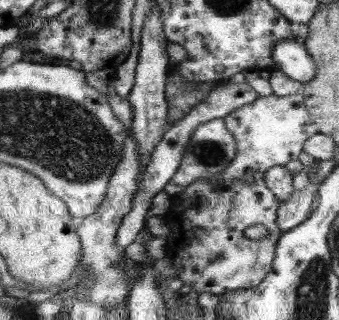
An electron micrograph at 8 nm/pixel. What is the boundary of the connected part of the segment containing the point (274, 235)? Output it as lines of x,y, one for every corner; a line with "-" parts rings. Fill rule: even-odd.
302,93
256,96
253,102
233,110
223,119
224,125
237,143
235,158
221,173
190,183
181,193
172,196
172,204
165,216
170,228
166,238
166,257
170,259
173,271
177,278
183,281
184,287
191,286
199,294
220,295
225,291
251,289
265,279
274,261
277,240
282,234
276,222
280,202
265,184
265,171
299,159
305,141
320,133
307,111
-
257,223
267,227
268,235
259,240
247,238
243,234
244,229

